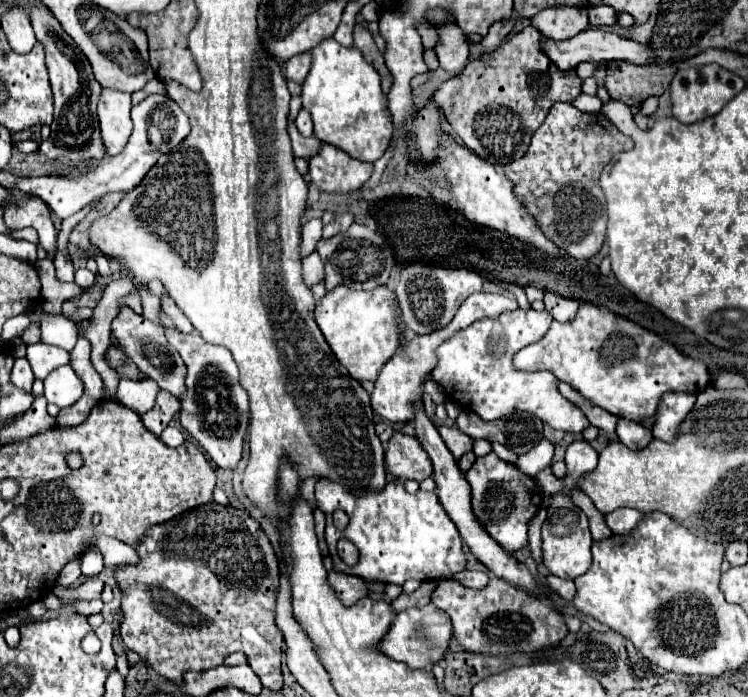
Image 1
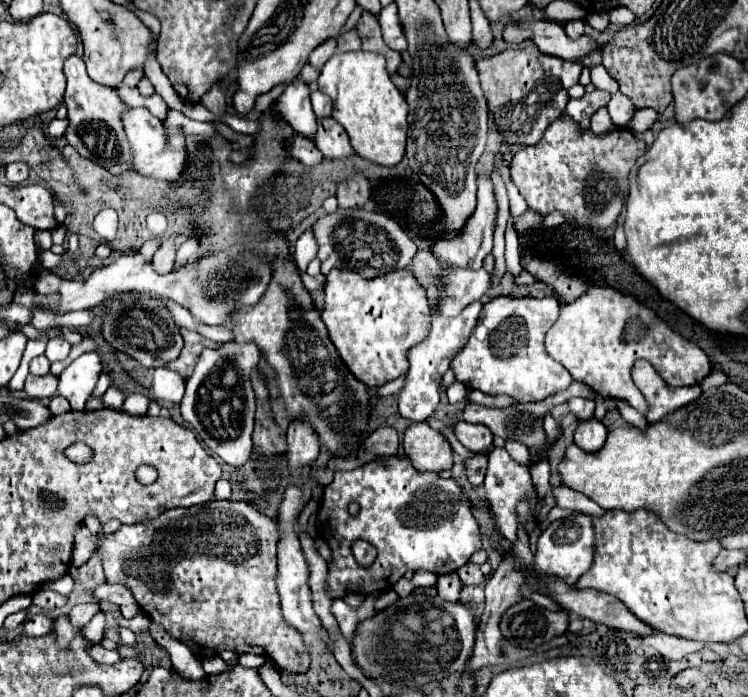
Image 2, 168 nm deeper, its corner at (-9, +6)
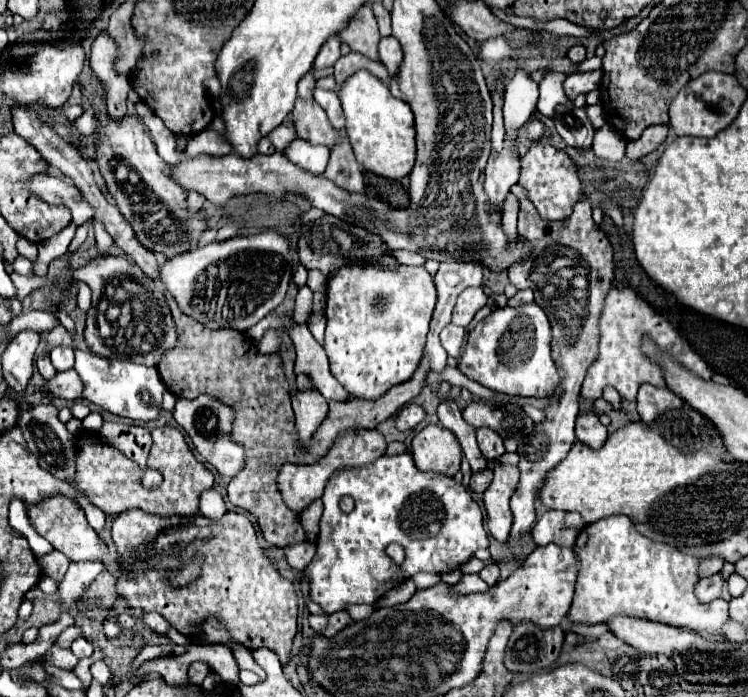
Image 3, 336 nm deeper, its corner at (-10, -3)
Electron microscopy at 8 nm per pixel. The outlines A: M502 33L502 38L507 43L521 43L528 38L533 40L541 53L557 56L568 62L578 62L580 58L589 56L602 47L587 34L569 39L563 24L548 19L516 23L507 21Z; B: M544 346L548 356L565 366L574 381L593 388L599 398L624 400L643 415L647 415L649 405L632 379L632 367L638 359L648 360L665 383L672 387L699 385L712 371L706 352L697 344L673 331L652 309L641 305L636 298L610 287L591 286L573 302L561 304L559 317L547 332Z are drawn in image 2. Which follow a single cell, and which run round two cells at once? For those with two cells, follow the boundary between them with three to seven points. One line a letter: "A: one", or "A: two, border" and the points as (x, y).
A: one
B: one

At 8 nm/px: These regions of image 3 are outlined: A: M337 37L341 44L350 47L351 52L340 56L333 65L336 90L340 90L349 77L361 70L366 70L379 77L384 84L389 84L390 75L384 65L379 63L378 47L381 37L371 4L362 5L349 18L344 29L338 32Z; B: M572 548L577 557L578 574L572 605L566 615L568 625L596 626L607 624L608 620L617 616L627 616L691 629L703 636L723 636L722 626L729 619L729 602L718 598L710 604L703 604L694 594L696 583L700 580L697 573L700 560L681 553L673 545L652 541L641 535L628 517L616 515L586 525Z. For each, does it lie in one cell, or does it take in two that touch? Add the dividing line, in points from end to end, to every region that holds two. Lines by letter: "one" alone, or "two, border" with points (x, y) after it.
A: two, border (351, 52), (359, 52), (378, 61)
B: one

